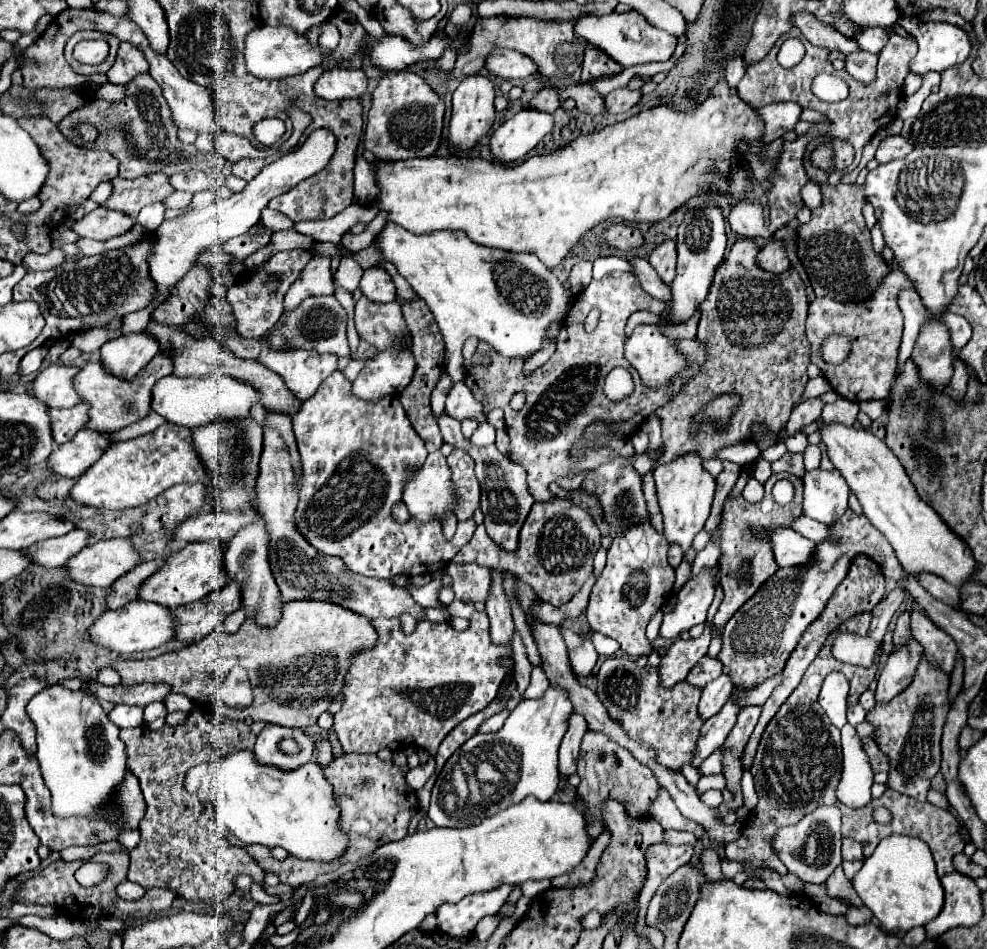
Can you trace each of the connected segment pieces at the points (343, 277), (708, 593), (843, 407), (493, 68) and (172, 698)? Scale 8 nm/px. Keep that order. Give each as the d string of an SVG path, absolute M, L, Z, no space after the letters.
M345 256L345 258L341 258L339 270L337 270L337 274L335 274L335 284L339 284L339 286L343 286L345 290L353 292L353 290L359 286L361 276L363 276L361 266L359 266L351 256Z
M705 570L699 578L691 578L677 594L677 604L663 616L659 636L675 640L683 632L689 632L695 624L705 624L707 610L713 602L713 570Z
M837 398L833 404L825 404L823 408L823 420L825 422L841 422L847 426L853 426L859 414L859 404L851 402L847 398Z
M495 48L485 60L485 68L489 74L501 80L529 78L533 72L537 72L537 66L531 64L531 58L509 48Z
M169 694L164 699L164 703L168 712L183 711L190 713L198 707L195 702L183 694Z

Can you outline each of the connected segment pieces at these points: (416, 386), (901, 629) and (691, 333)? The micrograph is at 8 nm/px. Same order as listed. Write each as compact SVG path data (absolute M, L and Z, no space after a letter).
M423 300L405 302L403 304L403 316L405 316L407 328L409 328L411 338L413 338L413 354L415 354L415 360L417 360L417 370L415 370L415 378L411 380L411 386L407 386L407 390L403 390L399 394L399 402L403 404L405 414L411 422L411 426L413 426L413 430L425 442L427 450L435 452L435 450L441 448L443 438L441 438L441 432L439 432L439 426L437 426L437 418L431 414L429 398L431 398L431 392L437 386L439 376L445 368L443 366L443 336L439 334L439 328L435 326L435 318L433 318L429 306Z
M907 610L899 614L897 628L895 628L895 632L893 632L893 642L895 642L897 646L901 646L903 642L911 640L911 634L909 634L909 620L911 620L911 618L909 618L909 612L907 612Z
M697 306L697 310L695 310L695 314L687 320L687 322L683 322L683 324L679 324L679 326L669 326L667 324L667 328L663 328L665 330L665 334L669 336L669 338L695 338L695 334L697 334L697 324L699 324L699 306Z

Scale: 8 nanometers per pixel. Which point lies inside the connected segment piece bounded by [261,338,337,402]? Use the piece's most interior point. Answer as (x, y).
(302, 371)

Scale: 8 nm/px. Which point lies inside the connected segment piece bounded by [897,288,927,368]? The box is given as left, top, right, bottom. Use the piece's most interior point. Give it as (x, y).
(912, 309)

